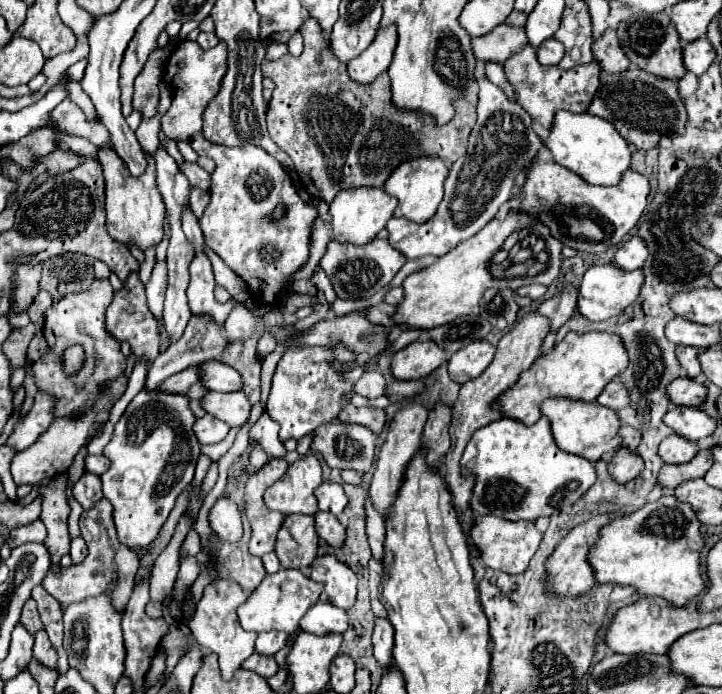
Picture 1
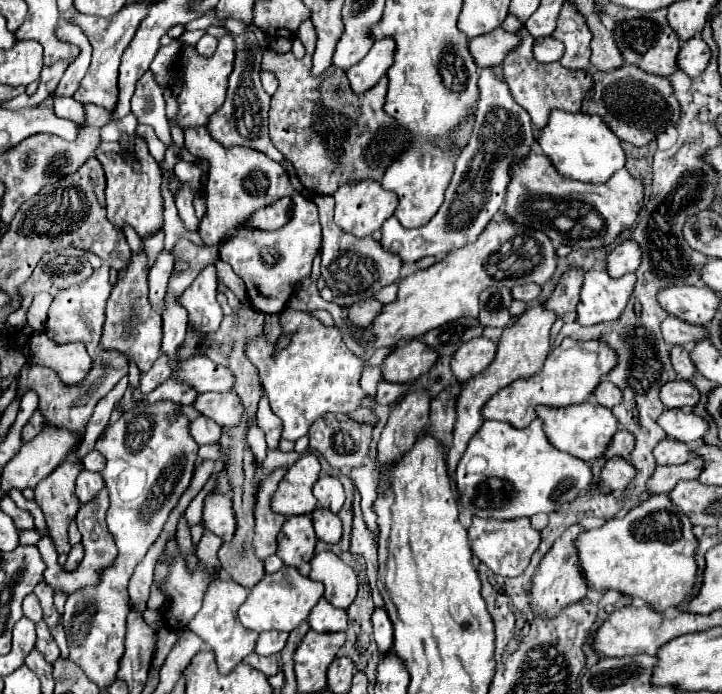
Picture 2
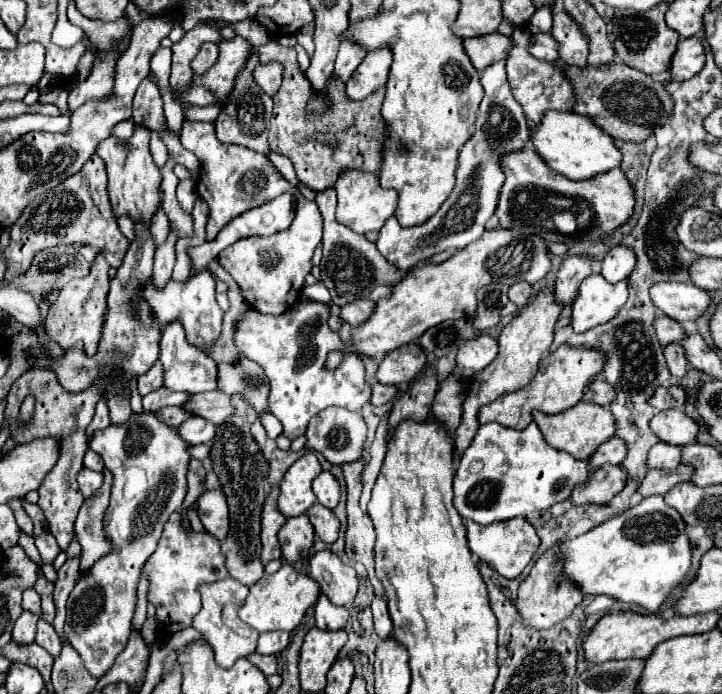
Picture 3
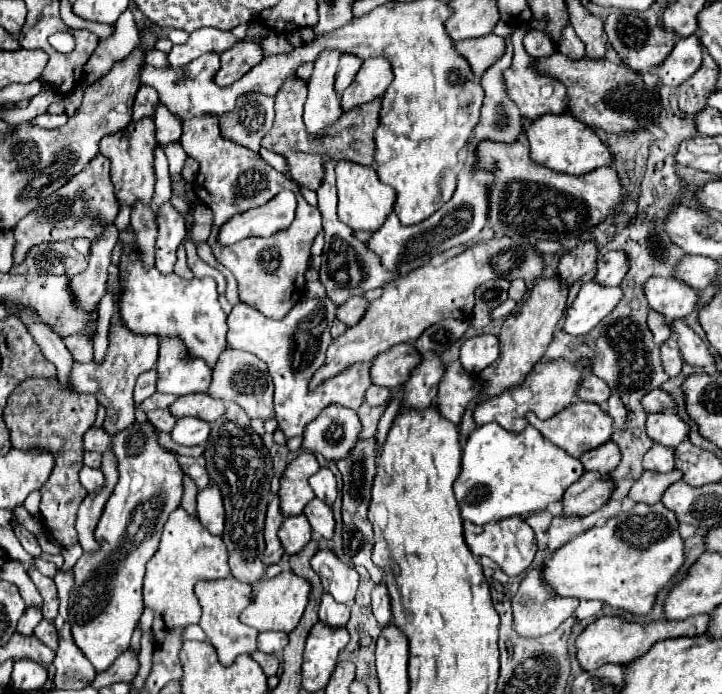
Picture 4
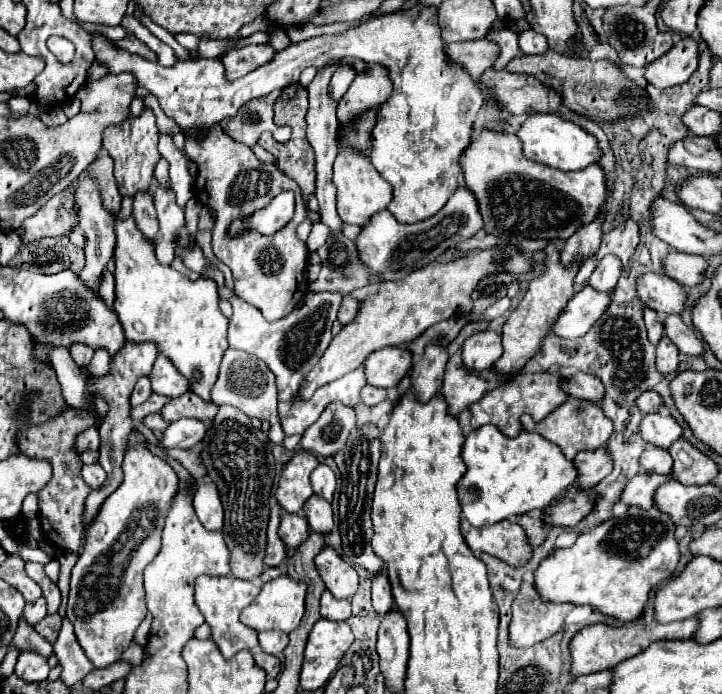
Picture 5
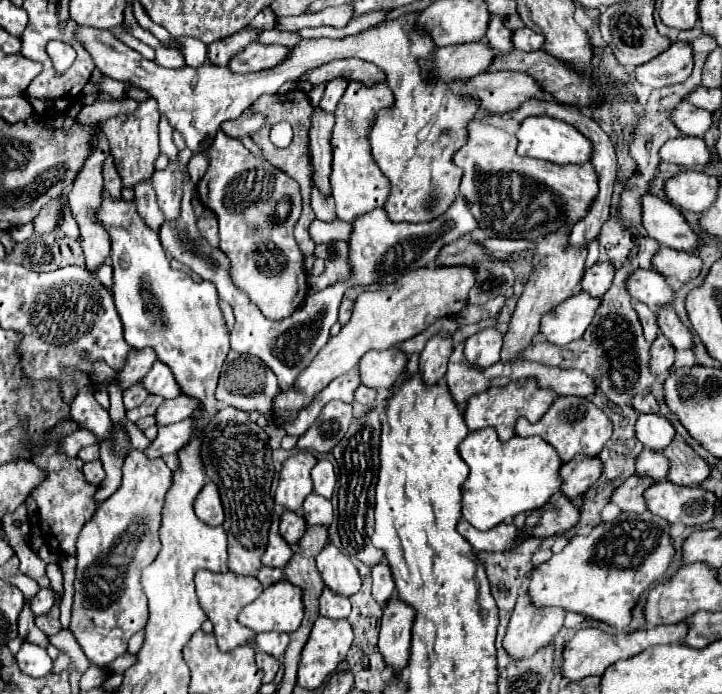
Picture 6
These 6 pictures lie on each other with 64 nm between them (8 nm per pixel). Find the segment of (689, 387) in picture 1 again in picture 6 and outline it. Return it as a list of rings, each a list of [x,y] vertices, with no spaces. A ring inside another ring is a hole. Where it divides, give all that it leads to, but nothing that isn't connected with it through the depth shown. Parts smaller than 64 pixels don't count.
[[[650,392],[636,394],[630,400],[630,406],[634,406],[636,412],[656,412],[658,410],[658,404],[656,404],[656,400],[654,400],[654,396]]]

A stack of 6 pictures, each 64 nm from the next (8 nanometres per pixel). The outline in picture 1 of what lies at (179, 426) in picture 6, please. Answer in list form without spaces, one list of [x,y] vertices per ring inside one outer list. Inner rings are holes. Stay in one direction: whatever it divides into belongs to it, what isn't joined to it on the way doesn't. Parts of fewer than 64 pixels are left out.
[[[202,416],[194,422],[194,434],[198,438],[200,444],[216,444],[220,440],[224,440],[224,436],[228,434],[228,426],[220,420],[216,420],[214,416]]]

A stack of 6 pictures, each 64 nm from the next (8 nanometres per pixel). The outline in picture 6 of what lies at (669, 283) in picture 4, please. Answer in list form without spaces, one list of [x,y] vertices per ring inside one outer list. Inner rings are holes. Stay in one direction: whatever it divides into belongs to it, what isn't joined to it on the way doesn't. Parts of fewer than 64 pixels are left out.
[[[634,270],[626,280],[626,290],[634,300],[644,302],[652,310],[674,302],[674,290],[654,270]]]

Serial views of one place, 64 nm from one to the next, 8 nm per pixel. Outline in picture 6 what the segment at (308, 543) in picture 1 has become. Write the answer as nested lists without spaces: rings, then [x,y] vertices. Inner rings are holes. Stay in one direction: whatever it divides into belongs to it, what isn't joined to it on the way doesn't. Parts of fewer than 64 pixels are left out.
[[[290,510],[282,512],[282,516],[280,516],[280,534],[290,546],[294,546],[302,538],[304,530],[306,530],[306,522],[300,514],[290,512]]]

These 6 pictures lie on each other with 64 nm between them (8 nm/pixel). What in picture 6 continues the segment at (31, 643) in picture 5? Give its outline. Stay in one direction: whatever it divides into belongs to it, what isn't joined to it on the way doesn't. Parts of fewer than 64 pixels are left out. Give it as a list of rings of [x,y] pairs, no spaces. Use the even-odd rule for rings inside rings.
[[[26,600],[20,616],[18,616],[18,634],[30,642],[38,642],[38,646],[48,646],[48,638],[38,626],[34,624],[34,612],[30,610],[30,602]]]

